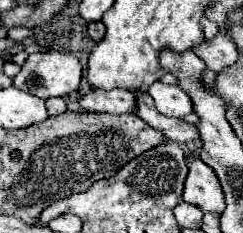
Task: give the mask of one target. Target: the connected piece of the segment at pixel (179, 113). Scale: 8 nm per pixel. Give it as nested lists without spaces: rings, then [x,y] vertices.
[[[157,81],[149,87],[149,95],[153,97],[157,111],[167,117],[185,117],[193,111],[189,95],[177,85],[163,85]]]

